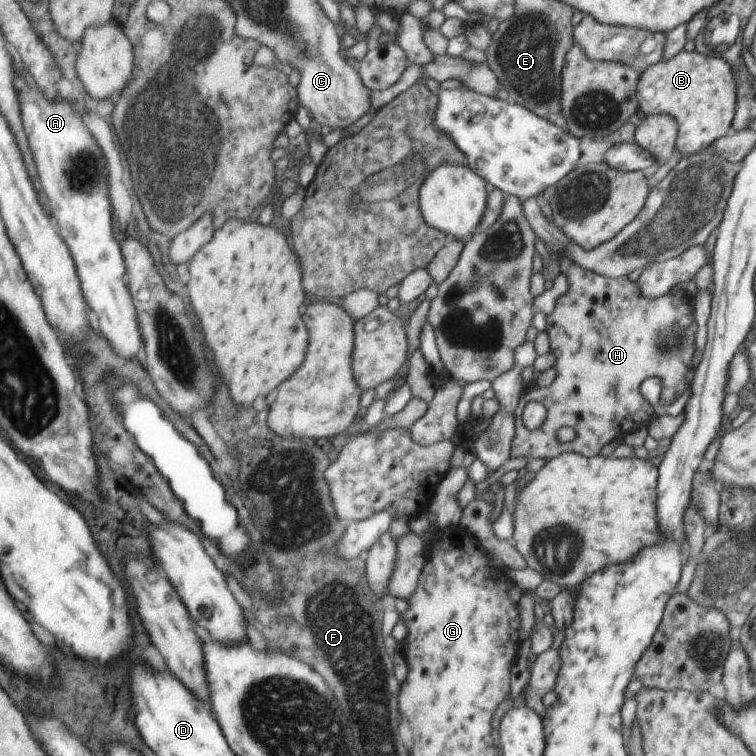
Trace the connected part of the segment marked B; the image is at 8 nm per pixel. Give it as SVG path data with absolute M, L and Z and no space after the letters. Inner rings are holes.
M682 49L676 56L654 63L642 72L638 98L644 115L668 114L676 120L676 150L685 156L702 156L714 141L731 132L737 112L737 76L726 57Z

